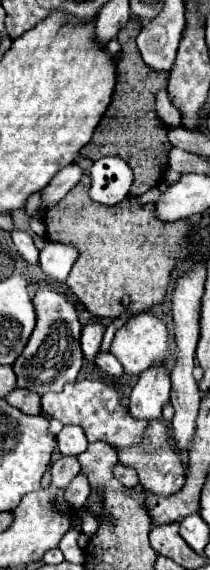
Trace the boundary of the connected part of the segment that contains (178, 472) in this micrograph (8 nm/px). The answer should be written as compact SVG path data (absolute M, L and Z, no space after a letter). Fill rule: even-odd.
M151 421L147 431L145 431L145 435L143 435L143 439L139 443L119 449L119 463L125 465L125 467L135 469L141 487L147 493L151 493L151 495L169 497L169 495L179 493L179 489L185 485L187 469L185 469L183 457L173 449L173 445L171 445L171 431L161 421Z

